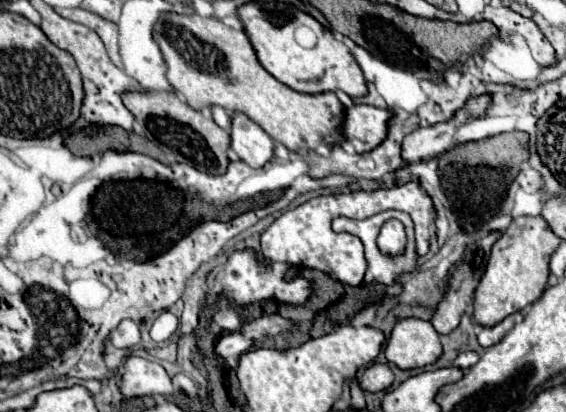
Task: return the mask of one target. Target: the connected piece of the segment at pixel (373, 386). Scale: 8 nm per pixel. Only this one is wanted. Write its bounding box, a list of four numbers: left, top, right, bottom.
[360,365,394,393]

